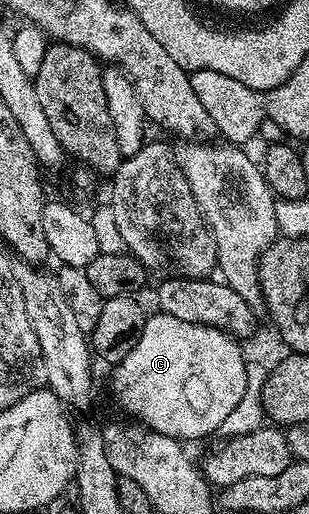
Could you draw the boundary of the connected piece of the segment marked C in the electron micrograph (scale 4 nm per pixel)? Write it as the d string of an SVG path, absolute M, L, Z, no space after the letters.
M161 311L155 315L145 319L142 338L138 338L134 350L111 369L112 392L117 402L132 415L129 417L133 421L181 442L200 440L211 432L219 433L222 422L230 418L230 410L234 410L234 406L242 402L242 394L246 394L249 361L244 360L241 341L220 328L182 322L182 318L170 318Z

